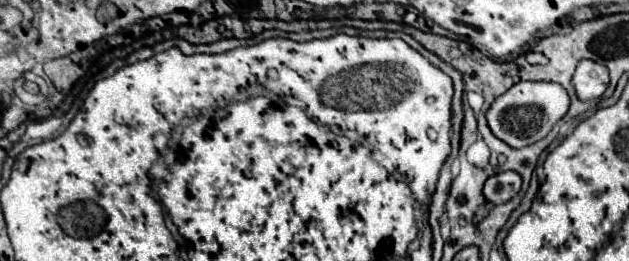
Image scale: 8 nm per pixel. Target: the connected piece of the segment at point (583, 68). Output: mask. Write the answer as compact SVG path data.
M580 61L576 67L576 73L572 77L572 83L576 87L576 95L582 101L588 99L600 99L608 87L608 67L600 65L598 61Z

